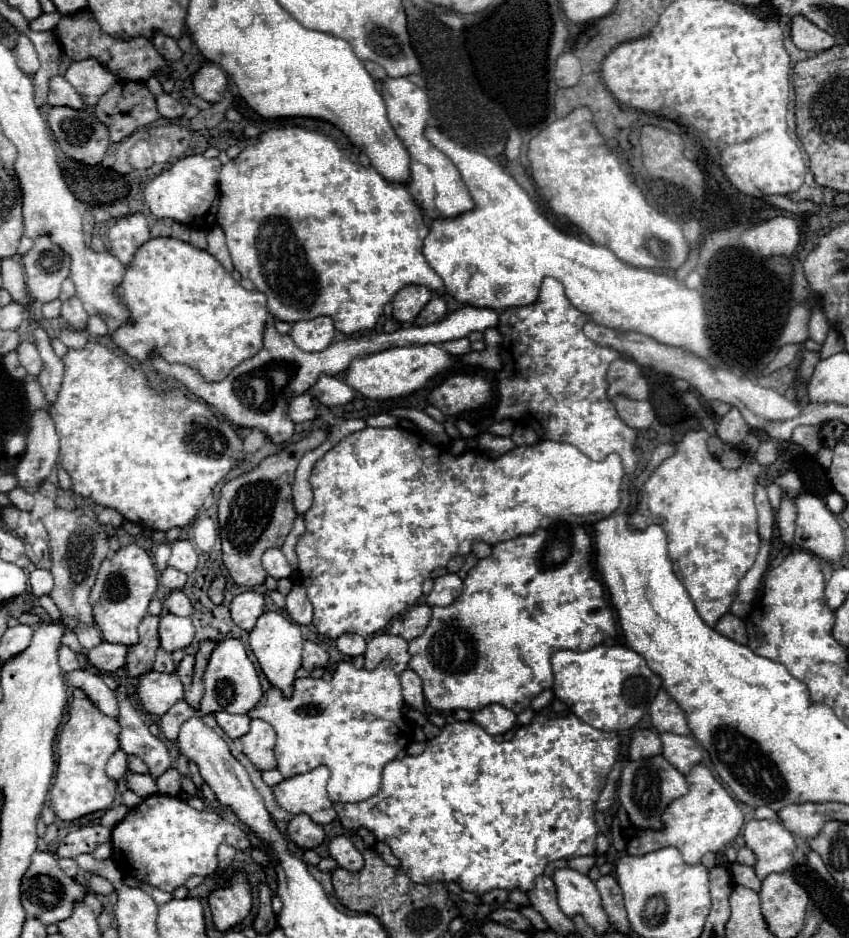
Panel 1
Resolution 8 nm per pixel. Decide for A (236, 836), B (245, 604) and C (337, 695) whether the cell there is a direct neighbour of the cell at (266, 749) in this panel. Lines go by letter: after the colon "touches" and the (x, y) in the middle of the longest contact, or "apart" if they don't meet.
A: apart
B: apart
C: touches (275, 734)

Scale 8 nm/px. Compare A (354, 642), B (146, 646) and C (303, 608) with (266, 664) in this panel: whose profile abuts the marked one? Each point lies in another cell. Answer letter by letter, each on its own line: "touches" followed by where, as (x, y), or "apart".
A: apart
B: apart
C: touches (292, 620)

